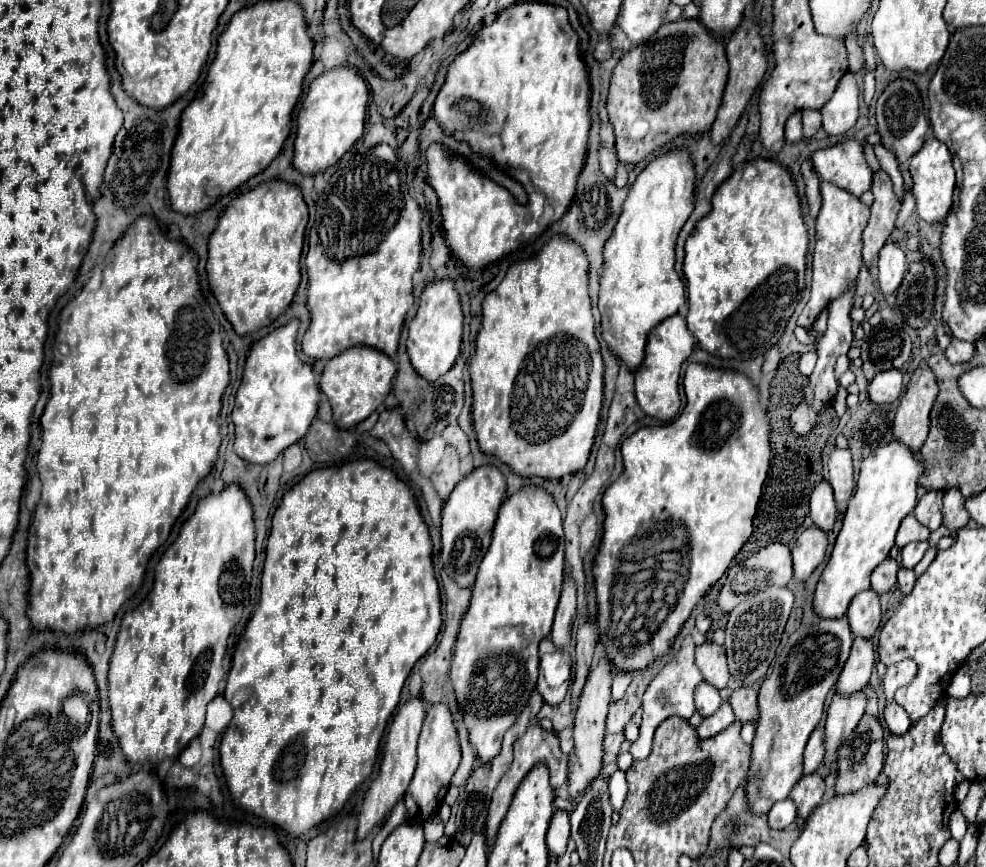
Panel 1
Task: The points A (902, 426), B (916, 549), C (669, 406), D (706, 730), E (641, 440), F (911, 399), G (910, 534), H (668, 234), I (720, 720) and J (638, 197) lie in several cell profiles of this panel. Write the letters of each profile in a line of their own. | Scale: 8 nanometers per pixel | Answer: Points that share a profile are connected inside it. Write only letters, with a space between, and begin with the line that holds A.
A F
B
C
D I
E
G
H J

